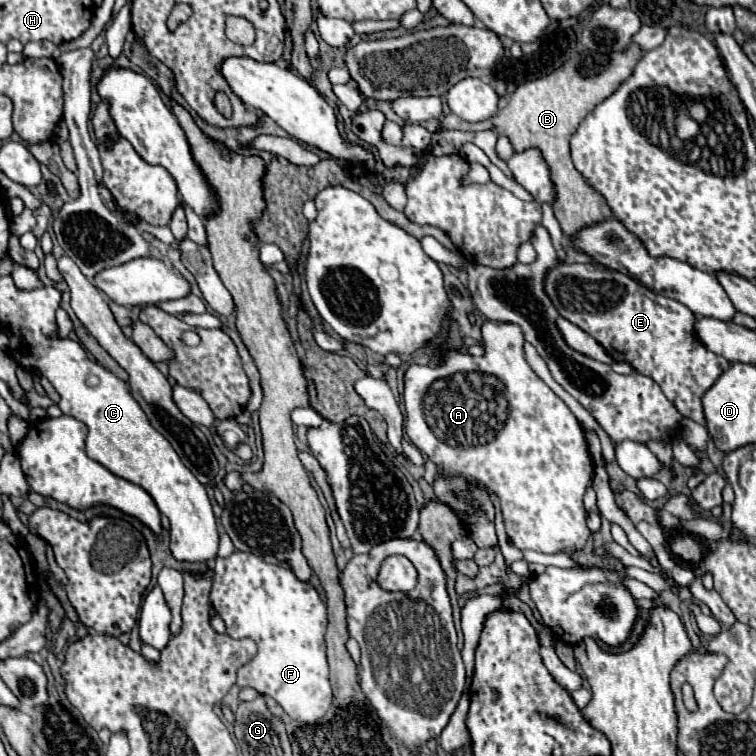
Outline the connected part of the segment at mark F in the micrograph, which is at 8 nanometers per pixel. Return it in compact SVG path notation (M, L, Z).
M234 551L226 559L216 559L214 567L214 583L210 601L214 609L226 623L226 633L232 639L250 637L258 645L258 653L252 661L238 669L238 687L252 687L262 695L274 697L282 709L300 723L312 725L326 715L332 705L332 689L328 681L328 663L326 663L326 645L324 645L324 631L326 631L326 603L320 599L318 591L306 583L296 579L290 569L284 569L274 563L260 561L252 553Z

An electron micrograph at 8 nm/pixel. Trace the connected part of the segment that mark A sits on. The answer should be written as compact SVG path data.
M488 321L482 325L482 337L486 345L484 357L454 353L440 367L410 365L406 369L404 407L408 419L404 429L420 453L442 471L476 479L498 495L506 535L516 549L534 549L540 553L580 551L590 537L582 495L594 473L584 427L526 363L520 327Z

